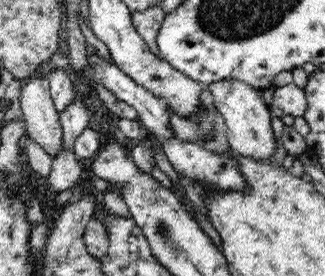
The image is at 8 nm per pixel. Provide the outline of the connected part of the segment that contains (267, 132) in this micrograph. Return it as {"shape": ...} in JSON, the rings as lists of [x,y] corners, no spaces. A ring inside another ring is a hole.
{"shape":[[[223,78],[205,86],[210,90],[214,106],[226,120],[228,143],[233,153],[268,159],[274,155],[276,139],[271,125],[271,111],[265,105],[260,91],[234,78]]]}

